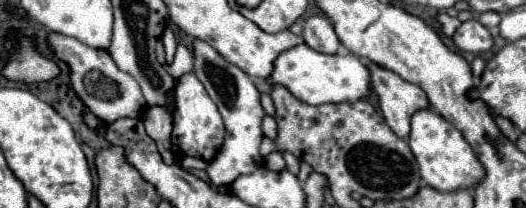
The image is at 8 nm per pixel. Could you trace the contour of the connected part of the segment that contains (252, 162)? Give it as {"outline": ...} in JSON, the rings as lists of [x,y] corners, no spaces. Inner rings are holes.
{"outline":[[[194,39],[192,43],[192,55],[194,55],[194,75],[200,79],[200,83],[206,87],[210,99],[216,103],[224,125],[226,125],[226,137],[222,151],[212,159],[206,173],[210,177],[210,183],[214,187],[232,185],[240,175],[250,175],[258,167],[264,165],[264,159],[258,153],[260,141],[264,137],[262,133],[262,117],[264,109],[260,105],[260,93],[250,81],[250,77],[240,71],[236,65],[228,63],[214,47],[210,47],[206,41]]]}

